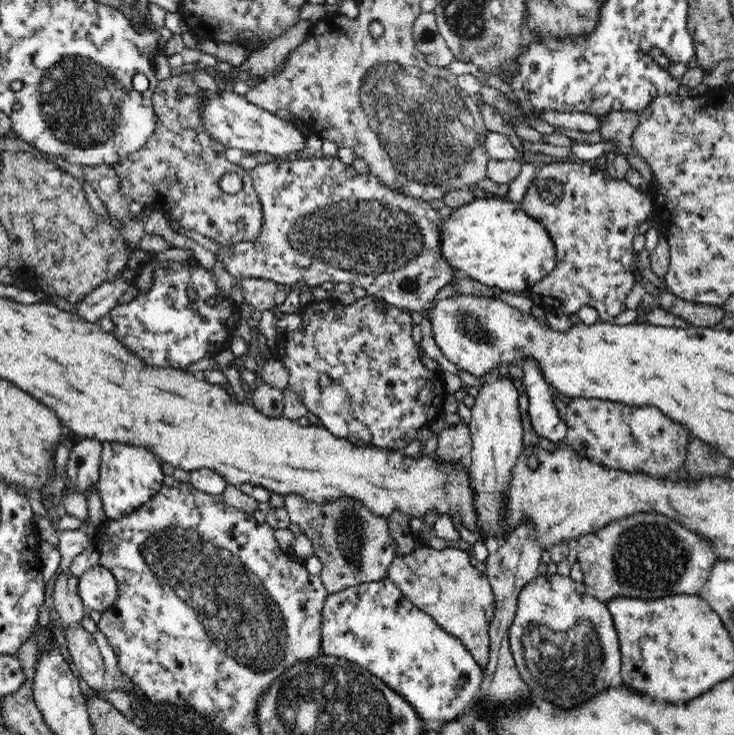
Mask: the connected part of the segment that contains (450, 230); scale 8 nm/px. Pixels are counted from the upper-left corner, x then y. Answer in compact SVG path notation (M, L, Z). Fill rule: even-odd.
M495 197L476 198L472 202L453 209L440 228L440 249L454 274L470 277L486 286L504 292L528 291L531 286L548 276L556 266L556 247L546 227L528 215L519 202Z

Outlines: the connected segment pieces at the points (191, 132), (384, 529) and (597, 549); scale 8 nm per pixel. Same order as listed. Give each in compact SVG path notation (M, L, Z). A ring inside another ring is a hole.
M186 72L185 74L182 74L182 76L172 76L172 77L170 76L169 78L166 78L166 80L162 80L159 82L158 87L156 88L156 92L154 92L154 94L153 94L154 113L156 113L156 128L154 129L154 132L151 134L151 137L148 139L148 142L146 142L146 144L142 145L141 149L134 150L134 152L130 152L130 154L128 154L128 158L126 158L126 160L124 160L124 162L118 162L118 164L113 164L114 169L116 169L116 173L118 173L118 177L119 177L119 180L121 183L121 192L123 193L122 195L124 195L124 197L126 197L126 199L129 200L129 202L134 200L136 202L141 202L144 206L151 206L152 209L161 210L165 214L166 217L168 217L172 220L177 220L178 224L181 226L182 230L183 229L194 230L194 232L198 232L198 234L202 234L202 236L206 236L206 238L211 238L212 240L214 240L214 242L217 242L218 244L221 244L222 246L233 245L238 242L242 242L244 240L247 243L253 242L254 240L256 240L256 238L258 238L258 236L260 236L260 230L262 230L262 222L264 222L264 213L262 213L262 205L260 205L260 199L258 199L258 195L254 191L253 179L250 177L250 171L245 170L239 164L234 164L234 163L228 161L228 158L226 157L227 148L223 144L220 144L217 140L210 138L210 135L205 131L205 128L202 127L202 121L200 121L200 118L202 118L202 115L200 115L200 112L202 112L202 111L200 111L200 108L202 108L201 94L203 92L208 92L208 91L204 91L204 89L200 89L200 87L194 85L194 79L192 79L192 73L188 73L188 72ZM226 172L234 172L234 174L238 174L238 177L240 177L242 179L243 186L242 186L242 189L237 194L226 194L226 192L224 192L224 190L222 190L222 188L220 188L220 180L221 180L222 176L224 174L226 174ZM240 218L243 220L243 222L245 224L245 231L240 231L238 229L238 226L236 225L236 223L238 222L238 220L240 220Z
M300 494L283 496L289 522L300 527L314 547L313 556L323 565L319 577L328 595L343 592L346 587L378 582L387 576L387 569L397 557L397 543L389 532L389 519L380 517L358 499L340 498L318 503Z
M640 512L620 518L610 522L608 526L600 527L596 534L580 536L573 546L578 552L577 562L582 569L583 584L591 596L602 602L608 602L618 596L627 598L632 596L648 601L673 595L699 595L718 560L704 538L700 538L692 530L684 528L678 520L668 518L664 514Z

